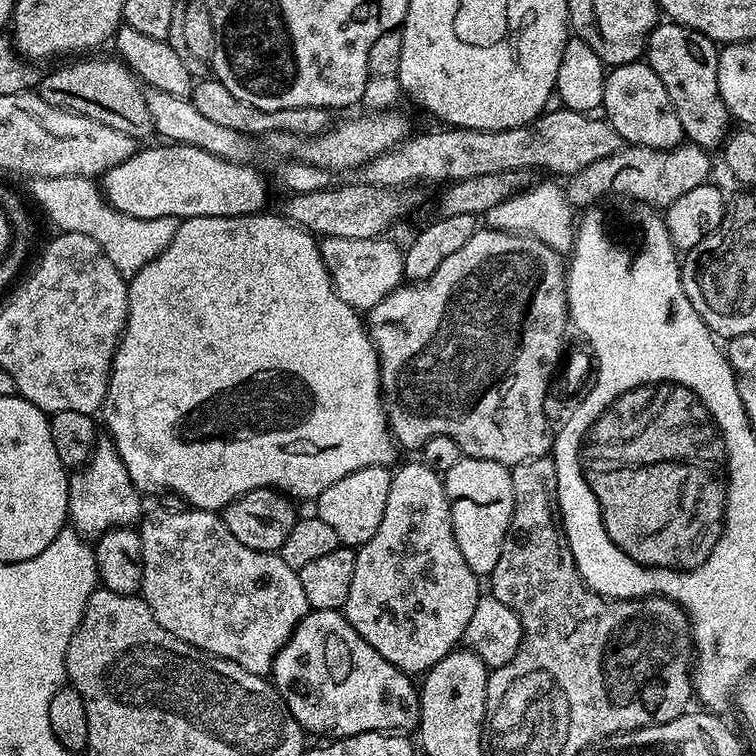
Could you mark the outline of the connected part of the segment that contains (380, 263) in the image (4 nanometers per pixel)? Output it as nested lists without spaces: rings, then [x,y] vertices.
[[[327,237],[320,244],[320,253],[336,292],[349,306],[357,310],[371,310],[378,302],[401,287],[404,275],[404,253],[401,245],[388,238],[367,240],[366,238]]]

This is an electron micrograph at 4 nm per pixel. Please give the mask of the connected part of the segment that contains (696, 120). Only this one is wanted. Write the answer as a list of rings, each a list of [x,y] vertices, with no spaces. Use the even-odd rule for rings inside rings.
[[[660,22],[648,36],[646,63],[662,78],[685,137],[705,150],[719,149],[730,133],[728,107],[718,90],[719,57],[720,48],[715,40],[681,24]]]

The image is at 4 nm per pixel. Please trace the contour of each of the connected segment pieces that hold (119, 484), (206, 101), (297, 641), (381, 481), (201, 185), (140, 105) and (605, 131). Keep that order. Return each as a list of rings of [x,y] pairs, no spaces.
[[[101,439],[92,452],[88,463],[83,468],[73,471],[68,482],[68,515],[71,527],[75,528],[85,538],[99,538],[112,528],[126,528],[135,525],[141,519],[140,508],[142,493],[136,489],[116,445],[111,439]]]
[[[209,78],[195,85],[190,97],[192,104],[198,106],[198,111],[210,118],[210,122],[218,122],[218,126],[227,126],[229,130],[238,130],[243,136],[255,137],[255,132],[267,134],[270,132],[293,132],[302,138],[319,136],[333,127],[333,113],[318,106],[298,106],[290,110],[258,110],[258,106],[250,106],[250,102],[242,102],[242,98],[234,98],[230,90],[220,80]]]
[[[340,610],[309,611],[276,655],[270,679],[300,727],[324,736],[320,738],[357,736],[363,732],[395,733],[397,730],[408,730],[404,728],[415,729],[420,723],[420,693],[417,685],[412,685],[413,677],[386,662],[386,658],[382,658],[382,654],[378,654],[378,650],[374,650],[374,646],[370,646],[358,630],[354,630],[354,626],[350,626]]]
[[[370,466],[362,470],[354,470],[342,478],[338,478],[338,482],[334,482],[334,486],[322,490],[322,494],[314,501],[315,515],[320,516],[322,522],[328,523],[337,531],[343,545],[359,546],[364,544],[370,538],[374,538],[378,526],[382,526],[382,514],[386,514],[386,498],[390,498],[391,481],[392,472],[385,466]]]
[[[161,143],[161,148],[138,150],[102,177],[102,191],[109,204],[134,218],[174,216],[255,216],[268,196],[268,184],[251,163],[235,164],[198,146]]]
[[[88,58],[77,59],[80,60],[77,64],[68,64],[65,68],[56,68],[49,76],[47,73],[38,85],[41,98],[68,112],[77,112],[86,118],[94,118],[94,122],[102,122],[102,126],[114,126],[114,130],[122,130],[122,134],[130,134],[137,138],[153,135],[154,127],[148,97],[136,73],[119,58],[113,58],[113,60],[84,59]]]
[[[563,106],[557,107],[557,112],[553,110],[545,111],[543,114],[531,120],[528,124],[523,124],[517,128],[511,128],[510,130],[502,130],[501,132],[479,132],[473,128],[453,128],[451,126],[445,127],[445,132],[424,132],[421,136],[416,134],[411,135],[408,139],[404,140],[403,143],[397,144],[391,152],[384,152],[378,158],[374,158],[369,164],[364,165],[362,169],[362,180],[366,184],[377,184],[383,188],[403,188],[405,186],[416,186],[421,182],[419,180],[444,180],[440,182],[451,182],[453,180],[465,180],[466,178],[478,178],[482,174],[498,174],[499,172],[518,172],[521,170],[537,170],[536,168],[545,168],[545,173],[556,174],[552,172],[561,172],[564,178],[571,178],[576,173],[581,172],[586,166],[590,166],[590,162],[598,162],[602,158],[607,156],[613,156],[615,152],[620,151],[622,147],[622,141],[620,135],[612,129],[612,125],[608,123],[607,119],[601,118],[596,114],[589,114],[584,110],[577,110],[575,108],[566,108]]]

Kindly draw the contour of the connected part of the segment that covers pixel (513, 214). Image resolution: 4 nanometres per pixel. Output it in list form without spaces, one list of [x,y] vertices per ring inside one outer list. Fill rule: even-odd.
[[[544,178],[539,183],[533,183],[530,187],[511,196],[497,206],[492,206],[484,214],[485,225],[498,229],[500,232],[519,232],[520,235],[530,235],[545,242],[548,246],[559,252],[562,256],[569,255],[575,244],[576,221],[574,222],[573,207],[566,203],[567,191],[562,184],[558,184],[552,178]]]

